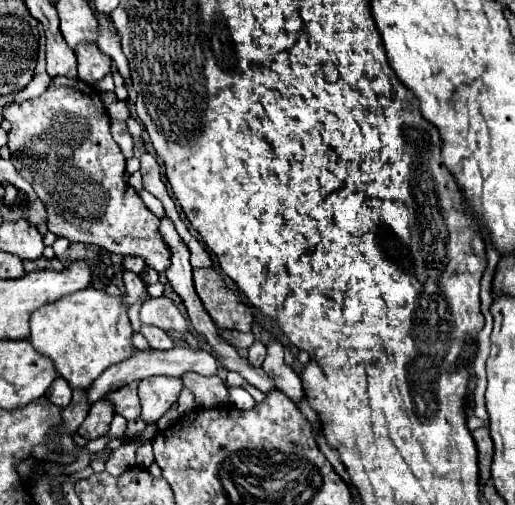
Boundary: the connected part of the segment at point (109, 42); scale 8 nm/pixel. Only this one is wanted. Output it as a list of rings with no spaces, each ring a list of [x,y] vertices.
[[[98,16],[98,22],[100,22],[98,48],[114,60],[114,64],[116,64],[116,68],[120,70],[120,74],[122,74],[122,78],[124,78],[124,82],[128,82],[128,78],[130,78],[130,70],[128,70],[126,56],[124,56],[124,52],[122,52],[120,44],[118,44],[120,40],[116,40],[116,38],[112,36],[112,32],[110,32],[110,24],[108,24],[106,16]]]

